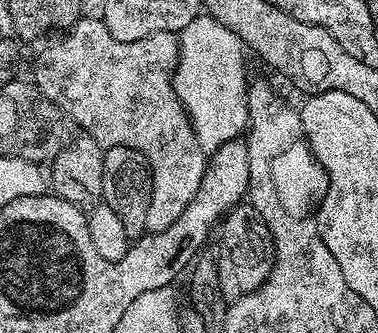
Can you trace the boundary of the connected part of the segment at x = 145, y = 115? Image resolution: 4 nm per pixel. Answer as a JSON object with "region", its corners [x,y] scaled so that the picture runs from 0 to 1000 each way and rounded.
{"region":[[[217,51],[180,93],[130,111],[106,132],[108,156],[87,189],[85,246],[151,315],[196,372],[214,378],[222,402],[280,441],[344,441],[368,447],[389,471],[405,523],[399,616],[389,616],[384,691],[402,700],[429,694],[474,664],[484,628],[505,616],[516,580],[526,580],[526,544],[548,498],[548,453],[526,435],[521,402],[500,366],[489,318],[468,300],[458,264],[458,216],[468,195],[474,117],[455,93],[399,99],[368,123],[315,123],[294,111],[283,75],[265,54]]]}

